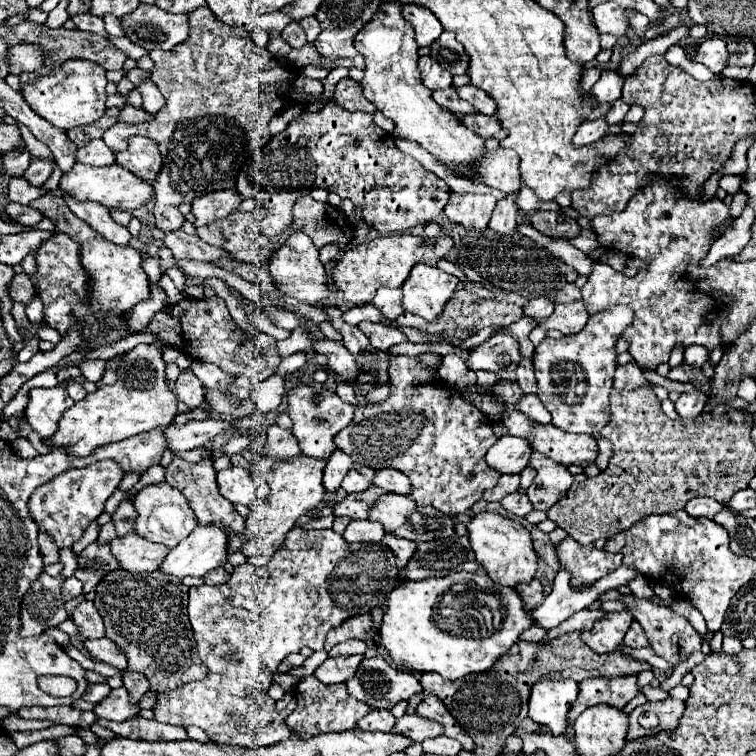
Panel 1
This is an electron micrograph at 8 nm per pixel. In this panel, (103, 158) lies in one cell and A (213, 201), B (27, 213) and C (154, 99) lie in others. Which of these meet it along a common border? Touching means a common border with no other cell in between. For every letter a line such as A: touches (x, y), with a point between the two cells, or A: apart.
A: apart
B: apart
C: apart

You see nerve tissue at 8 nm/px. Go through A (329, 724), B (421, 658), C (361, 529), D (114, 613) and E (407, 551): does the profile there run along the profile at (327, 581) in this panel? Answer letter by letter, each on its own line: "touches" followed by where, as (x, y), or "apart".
A: touches (287, 725)
B: touches (386, 601)
C: touches (359, 542)
D: touches (198, 657)
E: touches (393, 552)

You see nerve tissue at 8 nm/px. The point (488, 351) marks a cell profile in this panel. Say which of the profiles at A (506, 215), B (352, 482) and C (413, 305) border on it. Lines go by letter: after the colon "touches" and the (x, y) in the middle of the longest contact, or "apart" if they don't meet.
A: apart
B: apart
C: apart

